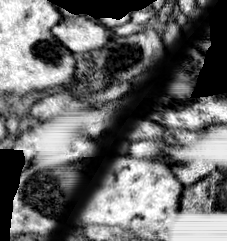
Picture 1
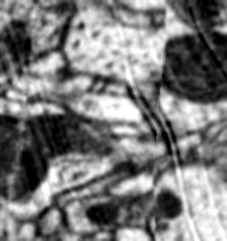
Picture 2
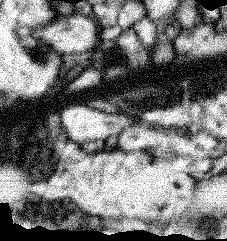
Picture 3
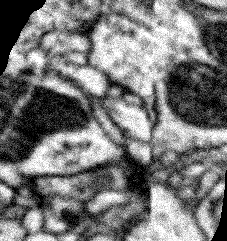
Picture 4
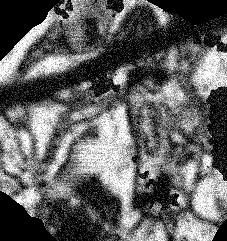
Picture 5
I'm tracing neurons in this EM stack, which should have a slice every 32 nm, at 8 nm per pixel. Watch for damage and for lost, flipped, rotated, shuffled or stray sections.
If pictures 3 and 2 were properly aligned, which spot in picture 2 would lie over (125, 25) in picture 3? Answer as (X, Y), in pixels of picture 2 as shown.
(88, 240)

